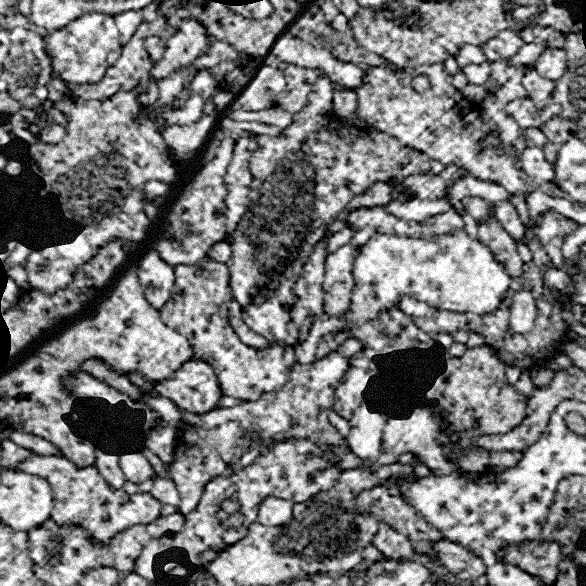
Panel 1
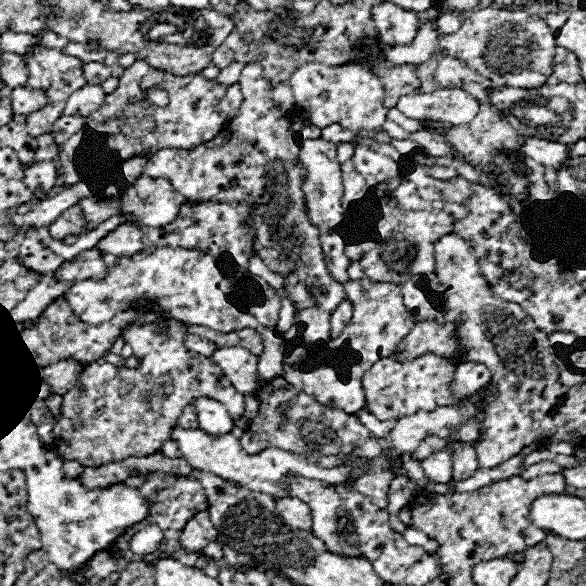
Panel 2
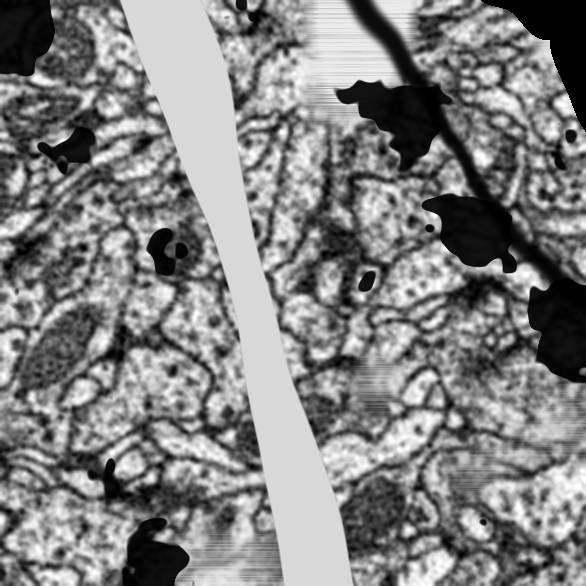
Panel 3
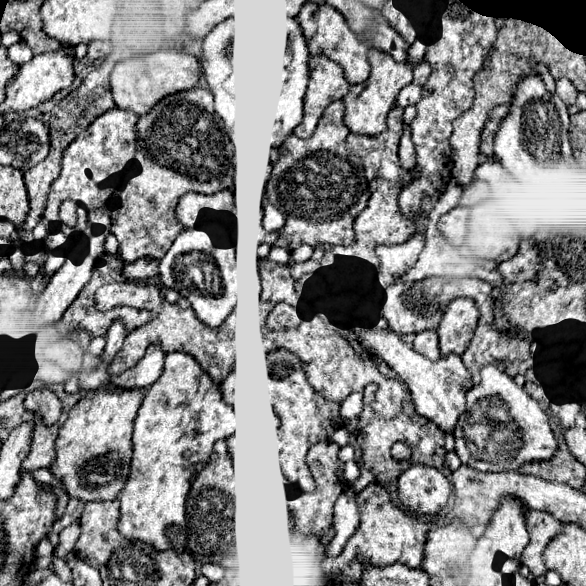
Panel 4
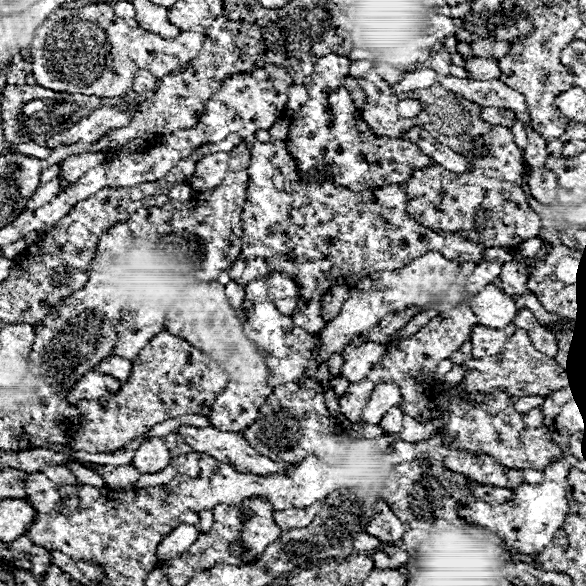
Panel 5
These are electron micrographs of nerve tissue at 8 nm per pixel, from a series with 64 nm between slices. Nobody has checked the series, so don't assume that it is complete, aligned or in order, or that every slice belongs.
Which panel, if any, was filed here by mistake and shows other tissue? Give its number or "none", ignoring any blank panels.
4

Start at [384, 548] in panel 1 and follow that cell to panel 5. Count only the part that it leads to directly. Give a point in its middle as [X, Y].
[385, 527]

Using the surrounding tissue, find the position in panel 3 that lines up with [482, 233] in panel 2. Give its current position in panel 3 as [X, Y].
[97, 230]

